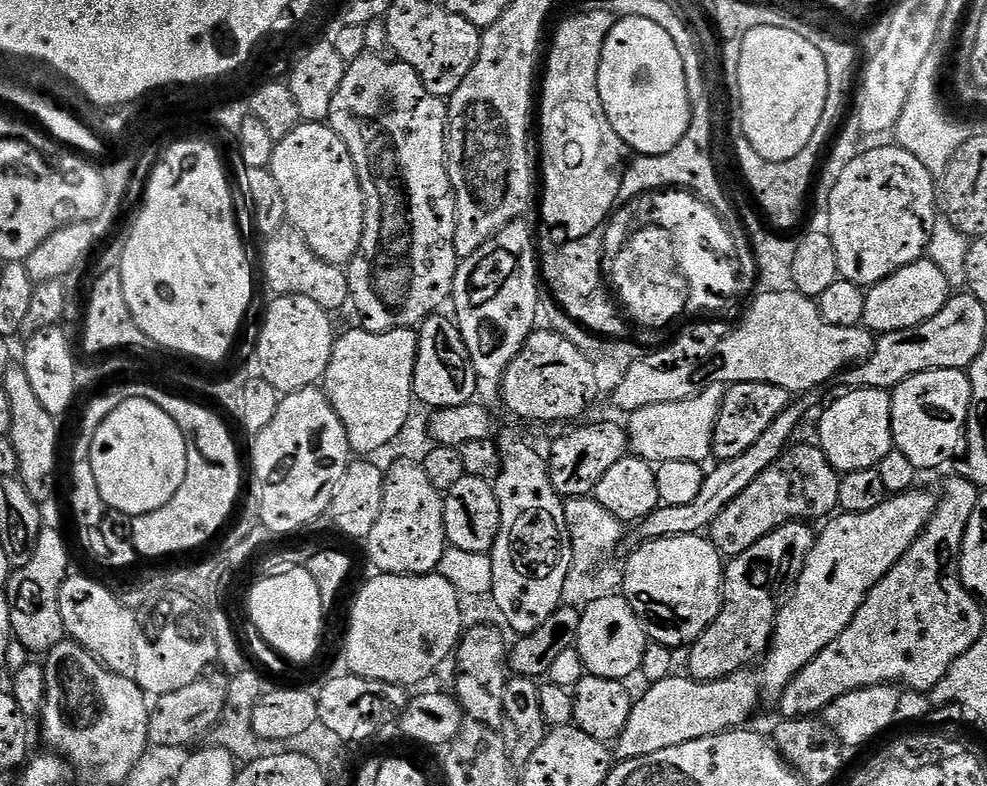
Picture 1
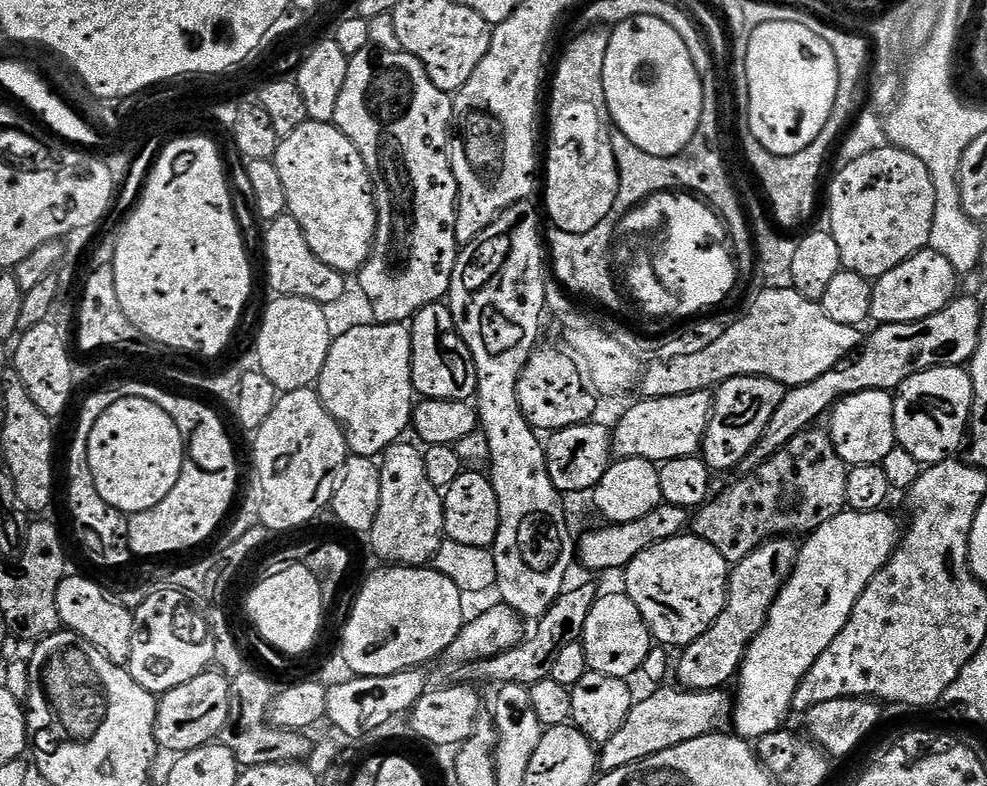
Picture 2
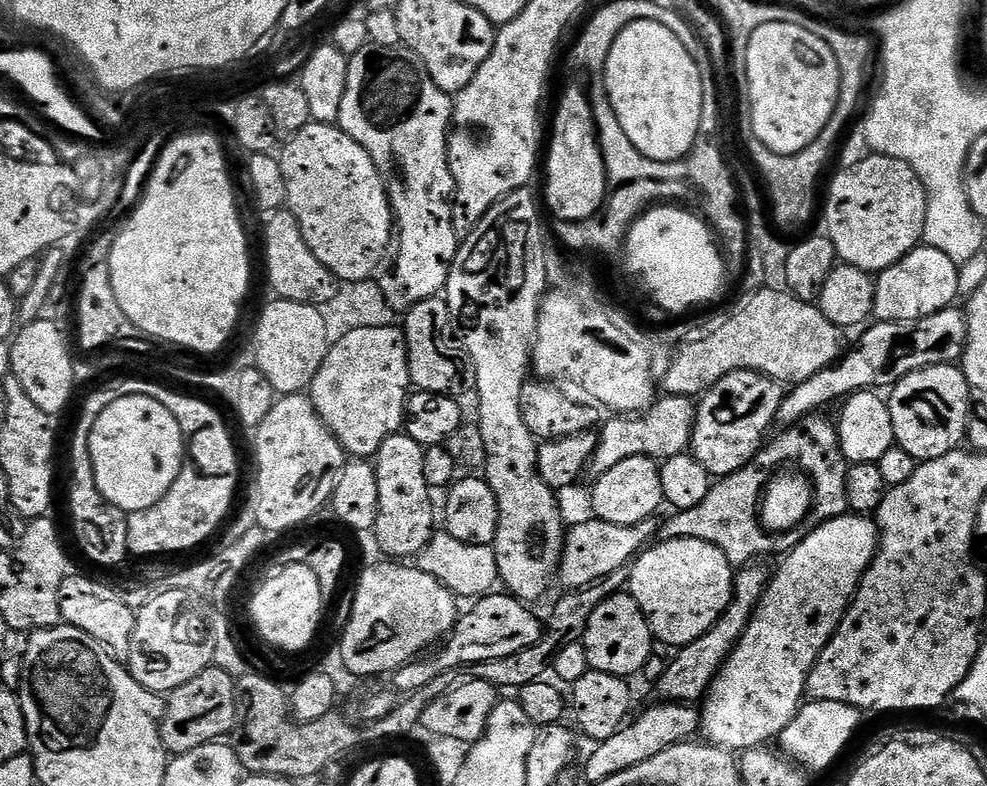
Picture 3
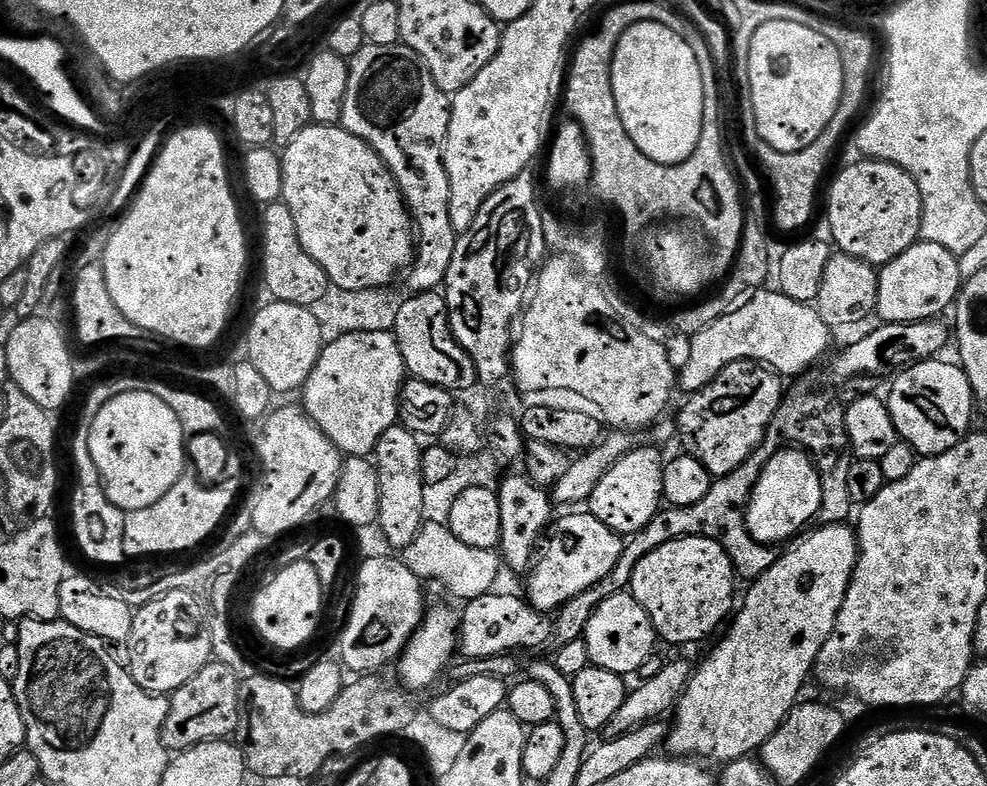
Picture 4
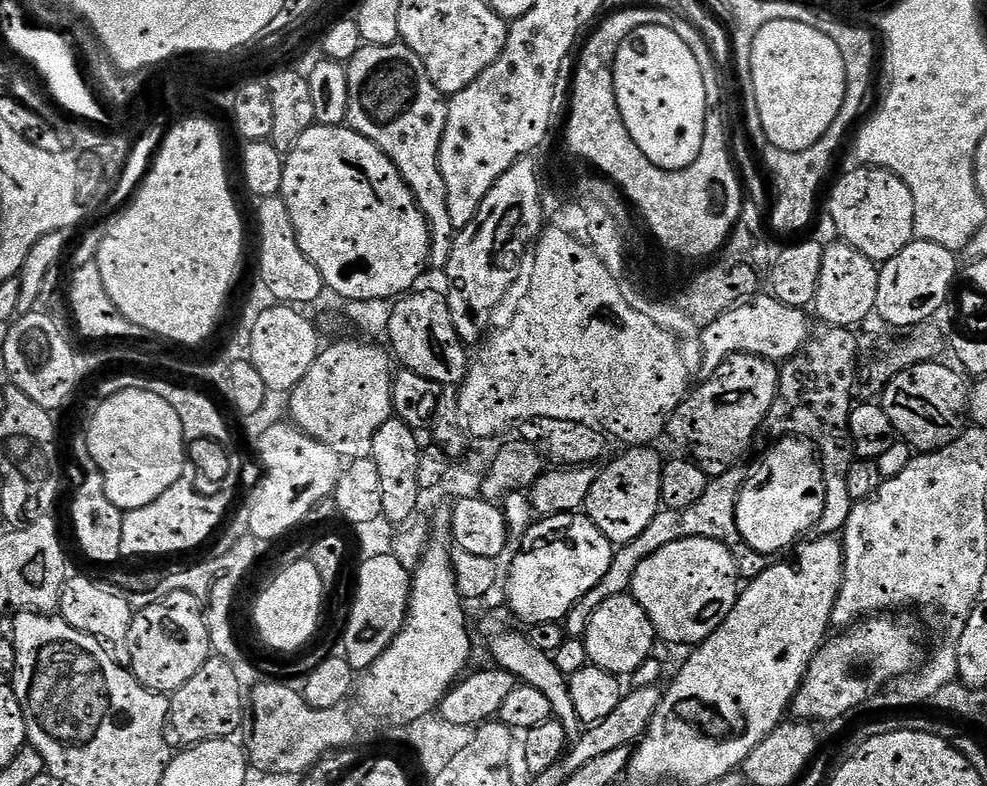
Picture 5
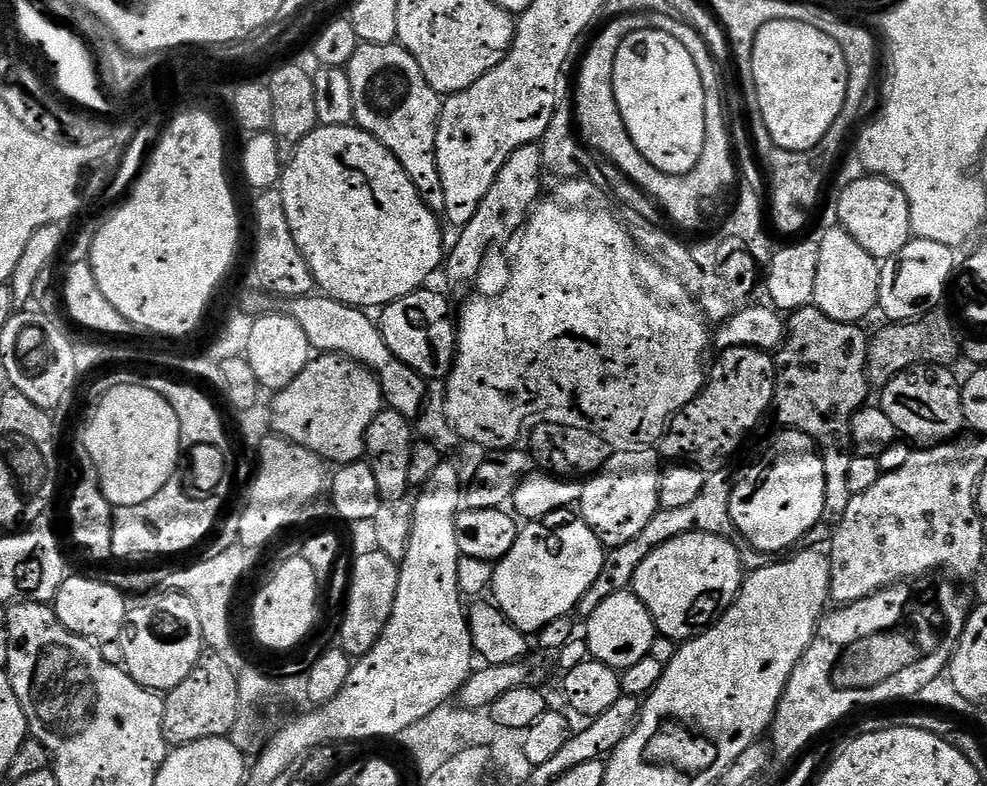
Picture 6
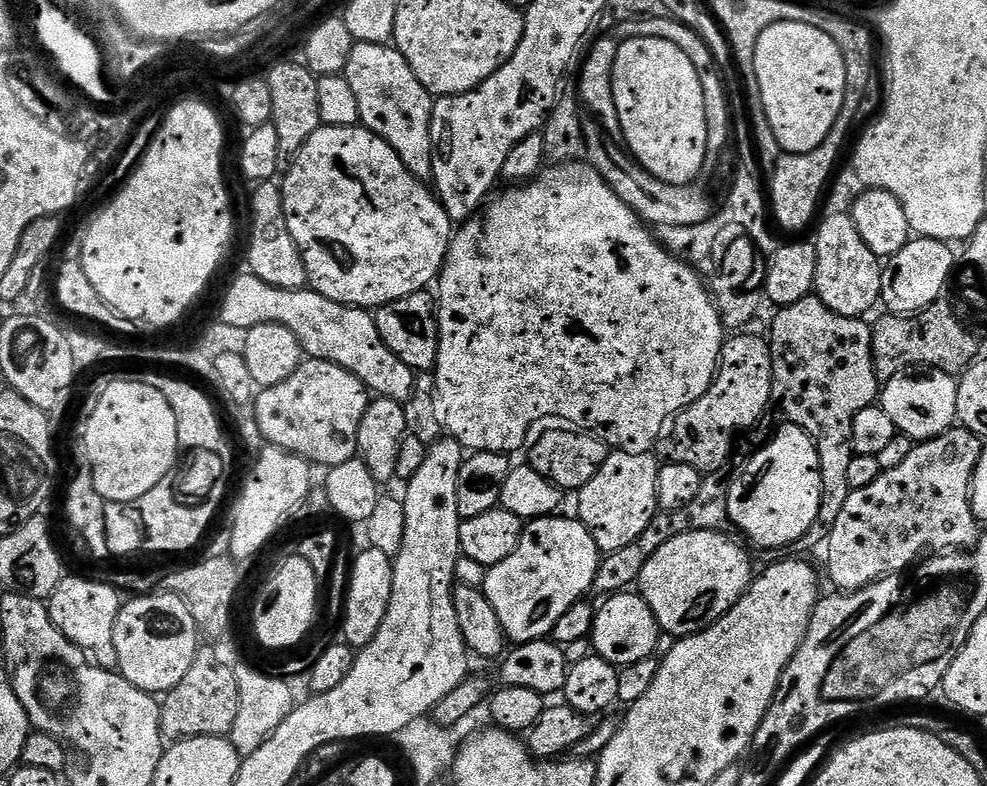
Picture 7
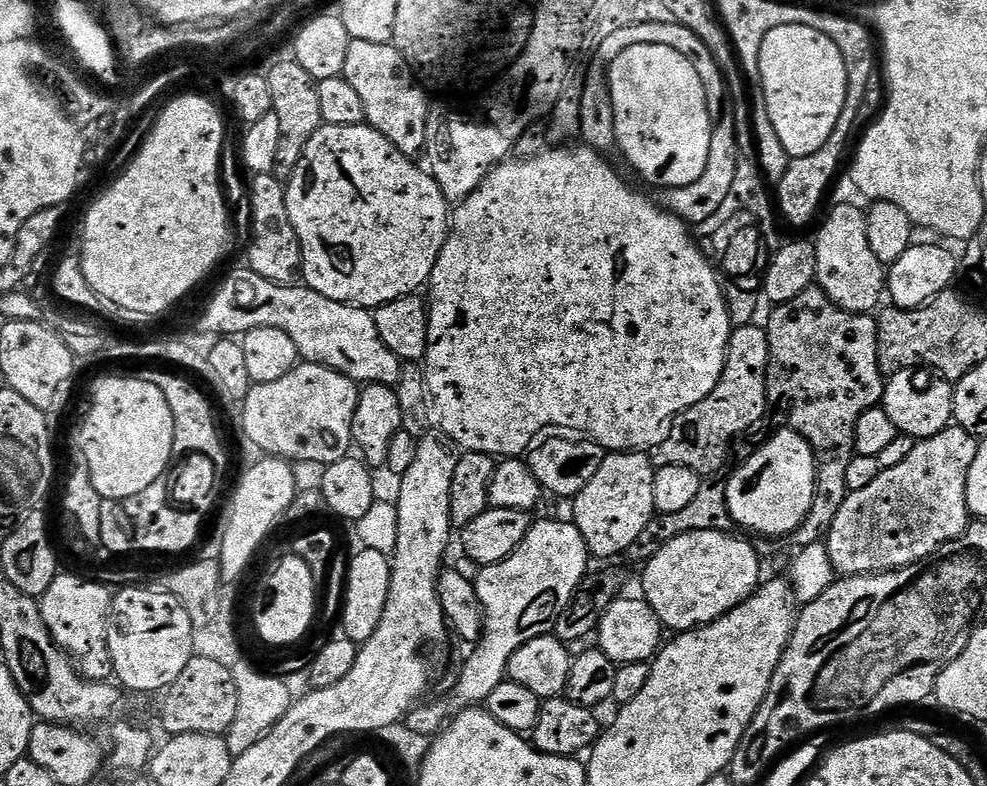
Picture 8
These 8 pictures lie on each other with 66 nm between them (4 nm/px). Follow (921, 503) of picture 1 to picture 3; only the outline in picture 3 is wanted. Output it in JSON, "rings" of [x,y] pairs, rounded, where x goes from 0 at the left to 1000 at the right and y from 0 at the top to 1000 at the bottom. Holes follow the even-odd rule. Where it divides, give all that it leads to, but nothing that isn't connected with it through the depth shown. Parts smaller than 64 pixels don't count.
{"rings":[[[856,654],[836,667],[826,668],[814,690],[789,714],[790,724],[781,729],[768,771],[752,812],[738,840],[729,850],[711,892],[709,931],[712,940],[727,952],[755,954],[777,948],[785,943],[800,924],[813,892],[817,885],[819,860],[831,835],[831,828],[841,817],[841,812],[851,795],[851,788],[859,777],[867,747],[877,725],[883,719],[892,696],[892,673],[887,660],[875,654]]]}

